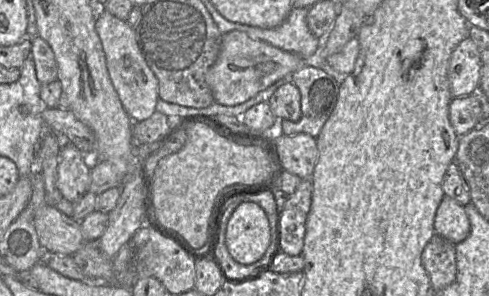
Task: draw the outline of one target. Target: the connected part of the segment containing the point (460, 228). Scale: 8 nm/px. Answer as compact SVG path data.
M445 195L436 211L434 229L436 234L453 244L465 240L470 234L470 221L465 207Z

